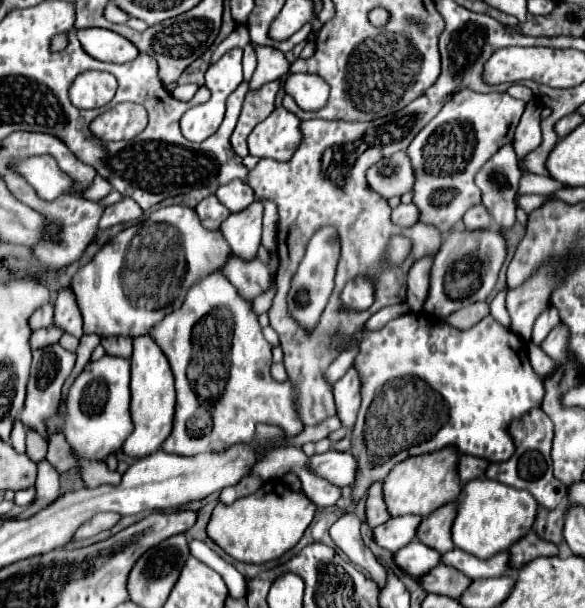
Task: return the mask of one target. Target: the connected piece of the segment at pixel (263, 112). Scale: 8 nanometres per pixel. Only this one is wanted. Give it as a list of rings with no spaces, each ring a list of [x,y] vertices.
[[[276,79],[272,83],[266,83],[262,89],[246,95],[238,125],[236,125],[234,133],[232,133],[232,149],[238,155],[248,155],[246,139],[248,139],[250,131],[274,111],[276,93],[280,91],[280,87],[282,87],[282,79]]]

